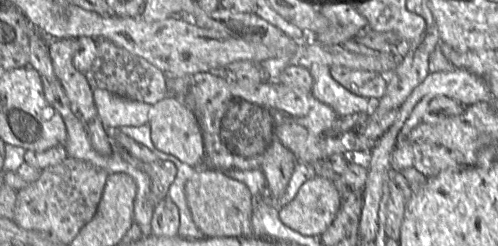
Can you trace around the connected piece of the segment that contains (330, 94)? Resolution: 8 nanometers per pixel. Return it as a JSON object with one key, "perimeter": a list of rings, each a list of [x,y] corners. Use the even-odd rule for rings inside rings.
{"perimeter":[[[313,63],[307,69],[313,78],[310,94],[330,106],[340,118],[353,114],[369,114],[376,107],[377,99],[355,95],[335,81],[329,66]]]}

